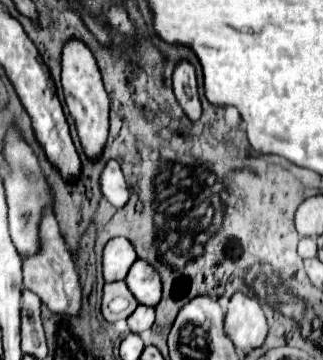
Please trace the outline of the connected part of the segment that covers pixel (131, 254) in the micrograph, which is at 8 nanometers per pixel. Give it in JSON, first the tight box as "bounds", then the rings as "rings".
{"bounds":[103,237,137,283],"rings":[[[125,237],[111,239],[103,249],[103,279],[105,283],[125,279],[129,267],[137,259],[133,245]]]}

